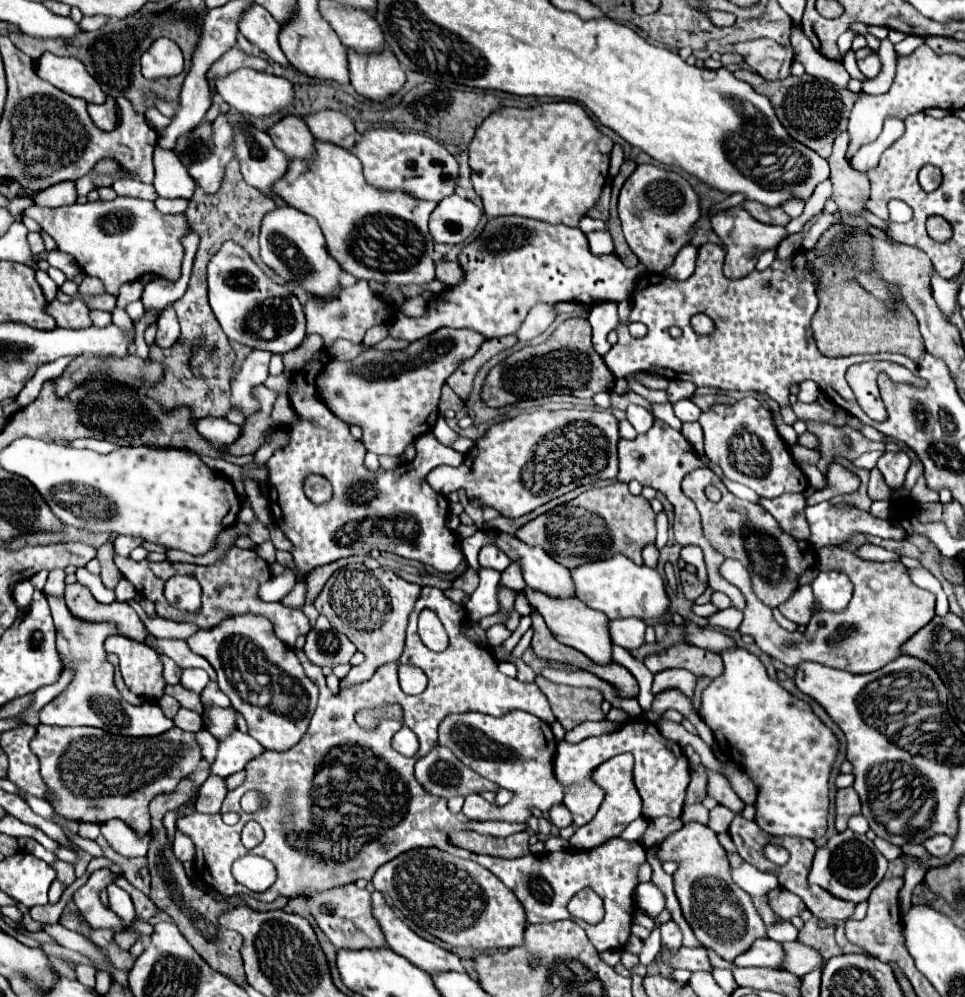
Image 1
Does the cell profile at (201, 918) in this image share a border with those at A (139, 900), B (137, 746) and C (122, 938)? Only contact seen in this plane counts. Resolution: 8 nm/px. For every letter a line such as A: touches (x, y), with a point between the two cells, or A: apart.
A: touches (153, 903)
B: touches (157, 795)
C: apart

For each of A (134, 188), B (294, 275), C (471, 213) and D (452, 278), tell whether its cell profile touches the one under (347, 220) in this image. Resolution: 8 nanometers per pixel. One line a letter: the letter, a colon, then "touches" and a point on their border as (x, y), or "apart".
A: apart
B: touches (319, 230)
C: touches (428, 226)
D: touches (434, 269)

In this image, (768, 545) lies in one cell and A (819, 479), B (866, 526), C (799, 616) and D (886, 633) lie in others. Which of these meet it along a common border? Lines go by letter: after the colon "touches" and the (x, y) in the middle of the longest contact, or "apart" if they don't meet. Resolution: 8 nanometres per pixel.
A: apart
B: touches (812, 545)
C: touches (788, 598)
D: touches (750, 579)

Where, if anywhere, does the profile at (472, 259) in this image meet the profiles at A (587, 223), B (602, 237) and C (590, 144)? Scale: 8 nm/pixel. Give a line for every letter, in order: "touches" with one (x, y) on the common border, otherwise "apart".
A: touches (582, 230)
B: touches (592, 252)
C: touches (534, 219)

